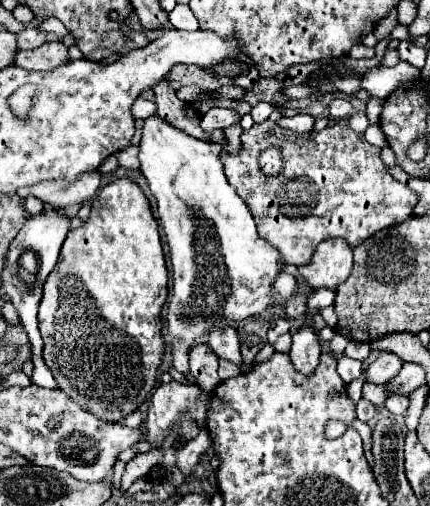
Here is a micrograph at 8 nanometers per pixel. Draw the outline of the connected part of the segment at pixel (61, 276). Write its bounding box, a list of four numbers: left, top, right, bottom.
[39,176,167,420]

